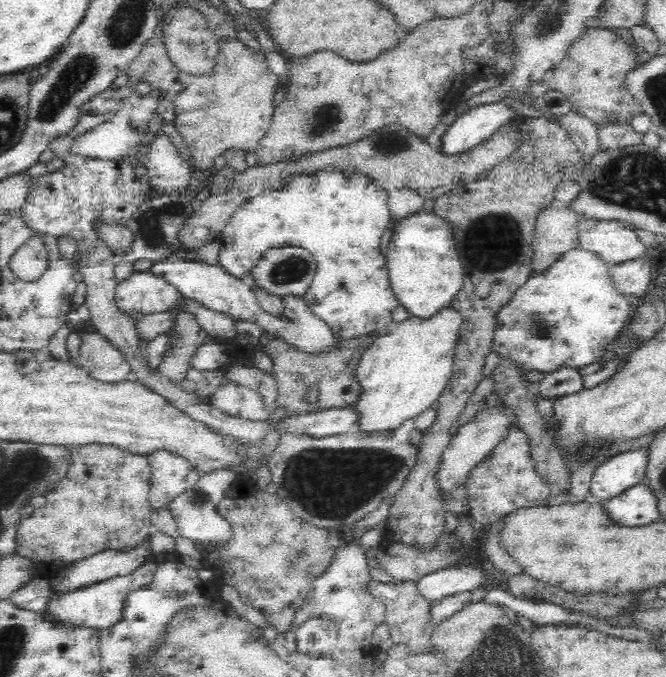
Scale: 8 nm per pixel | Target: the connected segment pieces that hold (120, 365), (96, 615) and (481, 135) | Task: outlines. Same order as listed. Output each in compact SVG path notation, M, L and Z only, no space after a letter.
M99 334L82 335L82 342L72 363L101 381L121 381L130 378L130 367L113 344Z
M148 553L142 561L142 564L133 572L130 572L130 574L116 576L116 578L90 586L90 588L72 592L68 596L62 596L62 600L50 596L47 610L52 612L56 620L70 621L74 625L82 625L99 630L114 626L122 620L122 614L124 614L124 608L126 608L128 596L135 590L144 588L152 582L154 574L166 562L164 555L163 553L157 555L155 553Z
M501 101L469 108L457 116L456 120L440 136L440 154L454 156L474 148L486 141L496 129L514 118L512 109Z

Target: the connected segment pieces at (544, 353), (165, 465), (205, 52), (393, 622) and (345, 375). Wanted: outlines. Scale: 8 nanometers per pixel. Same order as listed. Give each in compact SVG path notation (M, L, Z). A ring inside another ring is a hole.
M580 246L571 248L566 252L563 252L548 268L543 271L533 271L528 277L528 280L524 284L520 285L520 288L510 296L510 300L506 304L500 306L499 312L496 312L496 328L493 332L492 339L492 351L498 353L500 360L510 361L514 363L518 368L524 369L525 371L535 370L540 372L548 372L558 368L559 366L570 366L574 368L582 368L596 362L598 358L602 358L608 350L613 338L619 335L627 319L632 316L633 300L622 295L616 288L611 280L611 265L607 264L596 254L581 248Z
M156 452L147 458L152 466L153 485L149 488L152 508L168 508L178 493L201 477L181 456Z
M187 5L170 9L164 18L163 37L167 55L176 68L184 72L194 73L194 75L207 73L211 69L217 53L217 42L198 10Z
M402 581L398 584L370 582L368 590L379 598L386 607L385 624L388 626L391 638L396 645L404 645L411 653L432 653L436 648L431 644L434 632L434 615L432 615L433 601L418 590L417 582Z
M263 335L260 345L269 353L274 362L273 373L277 382L277 397L274 408L282 408L285 418L300 418L306 414L323 411L329 408L352 407L362 398L362 383L356 379L356 368L360 365L363 355L370 349L374 336L358 338L358 340L338 340L341 343L341 352L338 355L310 356L298 353L281 340L274 340L271 336ZM316 379L320 381L320 398L315 405L299 402L301 390Z

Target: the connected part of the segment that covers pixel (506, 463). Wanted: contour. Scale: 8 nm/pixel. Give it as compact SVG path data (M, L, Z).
M515 427L504 442L498 444L482 466L472 472L470 480L470 515L482 522L491 524L499 519L502 513L522 507L537 507L550 504L550 495L553 493L533 469L534 463L530 459L530 445L524 432Z

